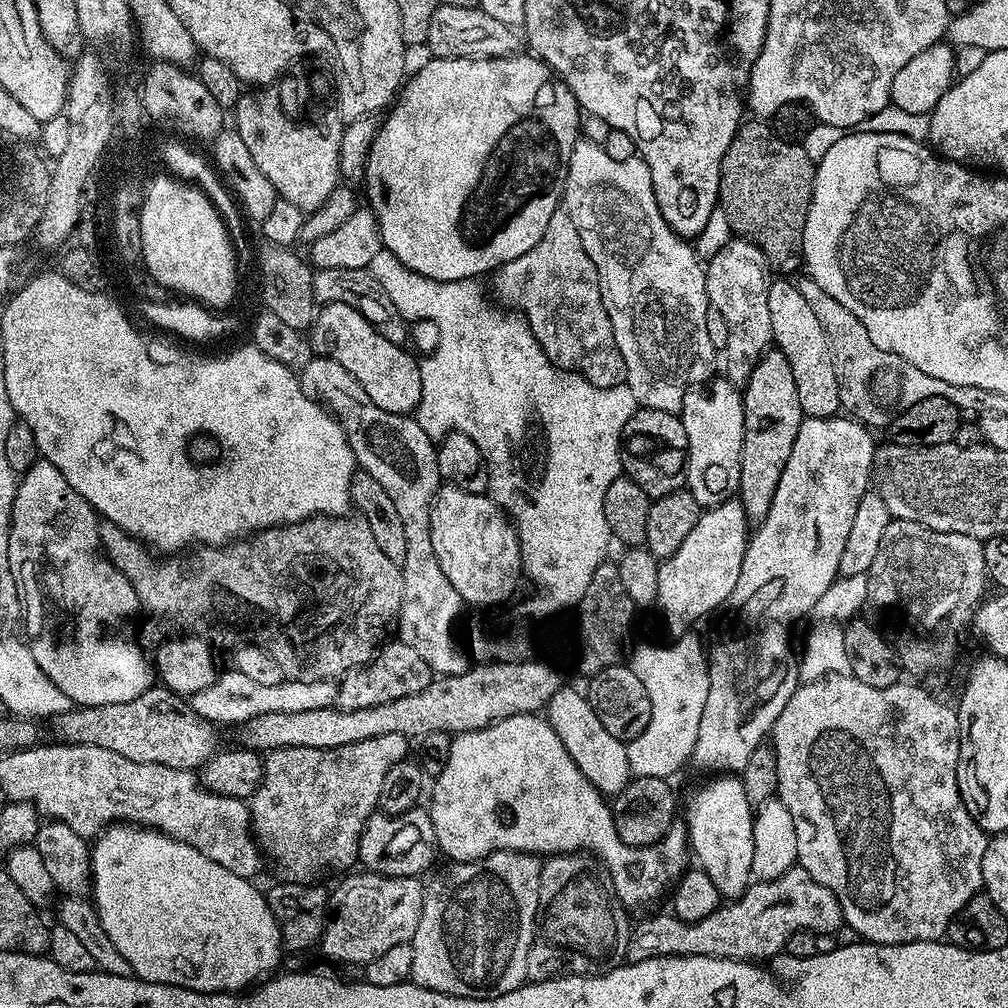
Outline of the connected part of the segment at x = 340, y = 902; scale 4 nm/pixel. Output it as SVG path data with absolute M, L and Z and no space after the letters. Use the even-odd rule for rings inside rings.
M359 871L348 874L353 876L329 891L328 916L318 948L340 964L363 966L393 946L411 941L414 930L418 930L418 918L422 918L426 884L415 876L379 876L376 872Z

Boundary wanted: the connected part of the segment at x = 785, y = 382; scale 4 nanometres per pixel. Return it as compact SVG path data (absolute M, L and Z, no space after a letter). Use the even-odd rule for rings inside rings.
M769 350L760 357L750 378L743 385L744 441L740 463L740 491L738 499L749 521L759 522L770 514L770 502L774 502L774 490L786 470L790 450L794 450L794 438L798 438L798 426L805 420L798 402L798 386L794 386L794 370L786 362L786 354Z

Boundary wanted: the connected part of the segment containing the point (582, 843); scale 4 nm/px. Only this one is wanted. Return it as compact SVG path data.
M533 714L530 716L515 716L506 718L502 722L492 724L489 728L474 730L473 732L461 732L455 737L450 746L449 760L445 764L440 776L437 776L432 788L432 808L427 809L428 817L432 820L434 834L436 835L436 846L441 853L444 852L449 856L452 862L467 862L469 860L481 860L483 856L489 856L492 852L531 852L533 854L559 854L562 852L586 852L596 857L603 864L604 869L610 874L614 890L618 894L621 905L625 909L644 908L647 904L656 904L660 899L667 897L680 877L684 875L690 864L690 847L688 840L688 830L683 823L673 824L672 829L657 842L645 848L635 848L626 846L622 838L618 838L618 830L614 826L612 809L609 801L603 796L598 789L574 766L574 758L562 746L562 738L554 734L554 730L549 726L547 719L543 715Z

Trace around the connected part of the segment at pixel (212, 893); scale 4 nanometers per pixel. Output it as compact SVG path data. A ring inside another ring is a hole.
M117 822L105 828L99 836L95 837L90 848L90 855L92 857L91 903L96 909L96 914L100 919L106 938L110 938L110 942L118 950L118 954L122 954L122 958L126 958L126 962L130 962L133 973L139 979L148 980L151 984L176 984L180 988L189 988L195 992L236 994L249 986L255 985L261 978L267 977L273 971L271 968L279 962L280 952L282 953L280 927L270 910L267 895L263 891L259 892L252 885L253 881L251 879L238 874L230 874L230 870L226 870L226 866L218 866L218 862L206 858L206 854L198 854L198 850L194 850L194 846L186 846L186 842L178 842L174 837L166 836L163 832L151 828L127 822Z

